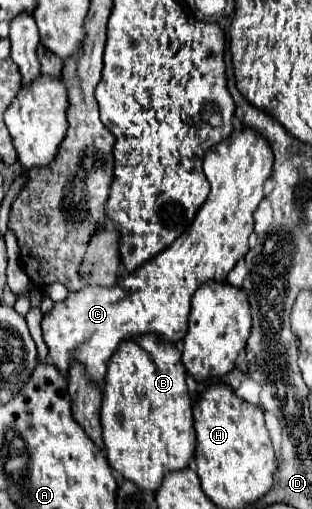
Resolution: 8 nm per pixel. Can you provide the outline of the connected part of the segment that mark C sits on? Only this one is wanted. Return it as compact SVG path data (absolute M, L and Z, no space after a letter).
M245 127L237 129L225 141L217 143L215 147L211 147L205 153L203 171L211 183L211 193L209 193L207 201L201 205L201 209L197 211L193 225L181 237L177 237L173 241L173 245L169 245L163 253L159 253L157 257L153 257L151 261L147 261L145 265L135 269L133 273L127 273L125 277L121 277L119 285L115 285L111 289L87 285L79 291L69 291L65 301L55 303L53 309L43 315L43 321L41 321L43 341L49 349L49 359L57 365L57 369L61 373L67 375L69 363L73 359L79 359L85 365L91 381L101 383L107 373L109 357L113 355L113 351L117 351L121 341L141 335L141 333L157 333L165 341L173 341L173 343L185 339L191 297L197 291L197 287L209 279L225 281L227 273L235 267L235 263L245 257L245 253L249 249L247 239L253 233L253 223L255 223L253 213L259 207L261 199L265 197L263 185L271 177L271 171L273 171L271 145L255 129L245 129Z

